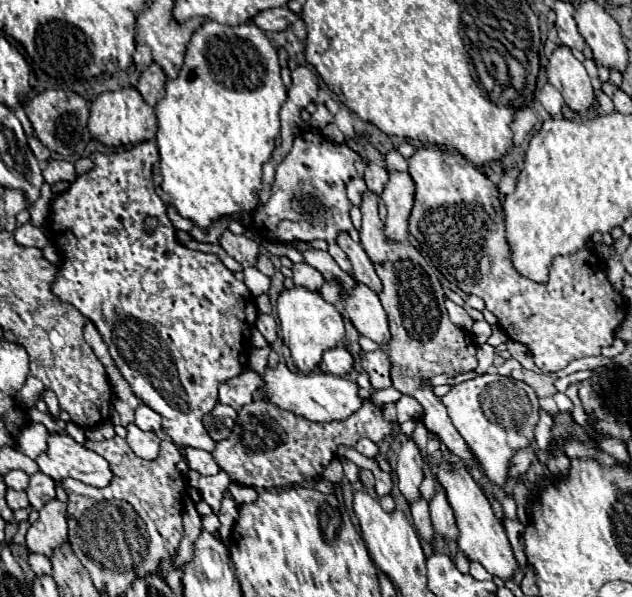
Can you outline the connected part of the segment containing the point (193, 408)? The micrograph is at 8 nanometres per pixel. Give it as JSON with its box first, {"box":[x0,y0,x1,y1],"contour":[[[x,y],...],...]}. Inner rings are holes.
{"box":[46,141,258,451],"contour":[[[142,141],[142,143],[132,145],[130,149],[112,151],[112,153],[96,151],[96,153],[90,155],[90,161],[94,163],[94,167],[88,173],[80,175],[64,193],[60,193],[60,195],[56,195],[52,199],[46,233],[50,237],[50,243],[56,247],[58,255],[60,255],[60,265],[58,265],[58,271],[56,271],[56,277],[54,277],[52,285],[50,285],[50,289],[60,301],[72,303],[84,317],[88,317],[96,325],[96,329],[102,335],[102,341],[108,345],[112,361],[116,363],[116,367],[120,369],[124,379],[130,383],[132,393],[144,405],[148,405],[150,409],[154,409],[156,413],[162,415],[162,419],[164,419],[162,421],[162,429],[176,445],[180,445],[180,447],[196,447],[196,449],[204,449],[204,451],[214,451],[212,439],[208,437],[208,433],[206,433],[206,429],[202,425],[202,417],[218,403],[218,387],[224,381],[240,375],[248,367],[248,355],[250,355],[250,349],[252,349],[250,333],[252,333],[254,321],[258,317],[258,309],[256,309],[256,299],[252,297],[250,289],[244,283],[240,283],[234,277],[234,273],[230,273],[222,265],[222,261],[216,255],[192,251],[192,249],[188,249],[188,247],[178,243],[176,229],[172,227],[172,223],[170,223],[170,219],[166,215],[166,205],[156,195],[154,183],[152,183],[152,165],[158,159],[160,159],[160,153],[158,153],[158,147],[156,147],[154,141]],[[148,217],[154,217],[158,221],[158,225],[152,231],[146,231],[146,227],[144,227],[144,221]]]}

